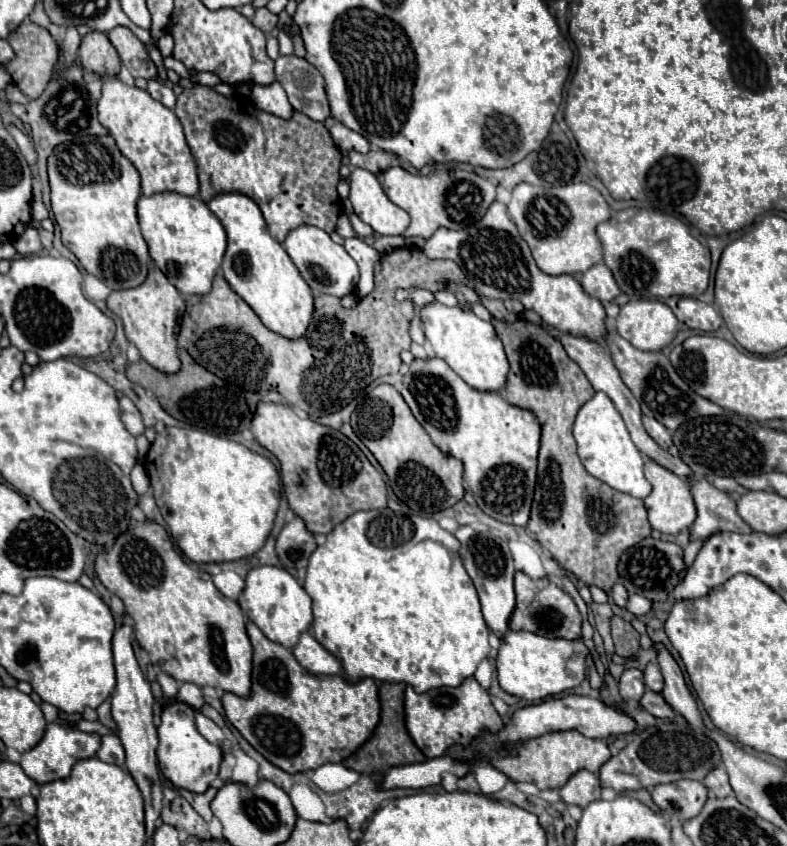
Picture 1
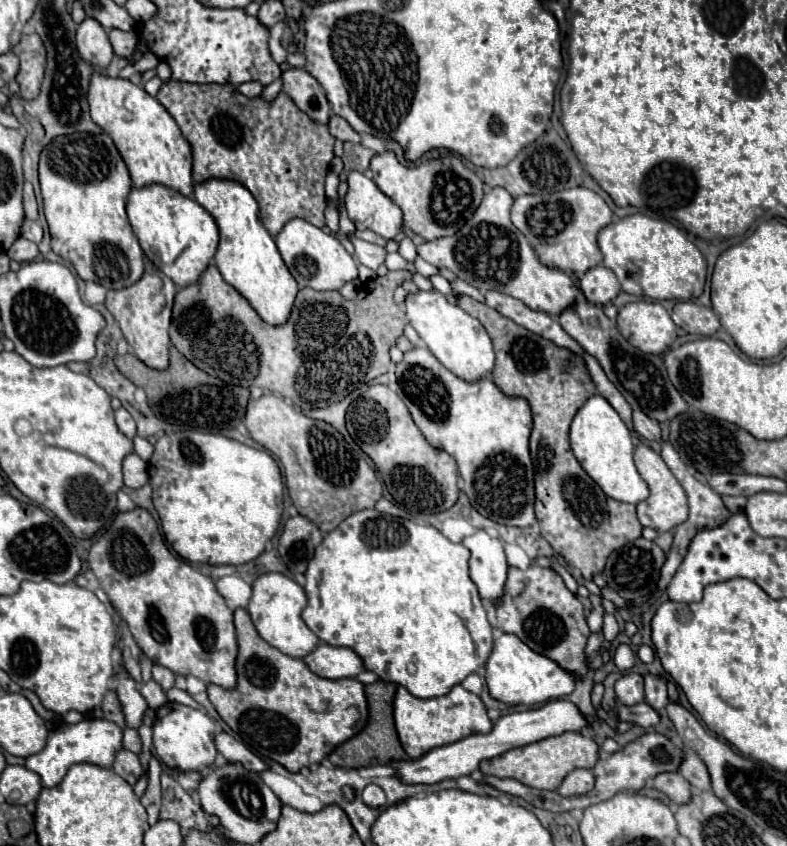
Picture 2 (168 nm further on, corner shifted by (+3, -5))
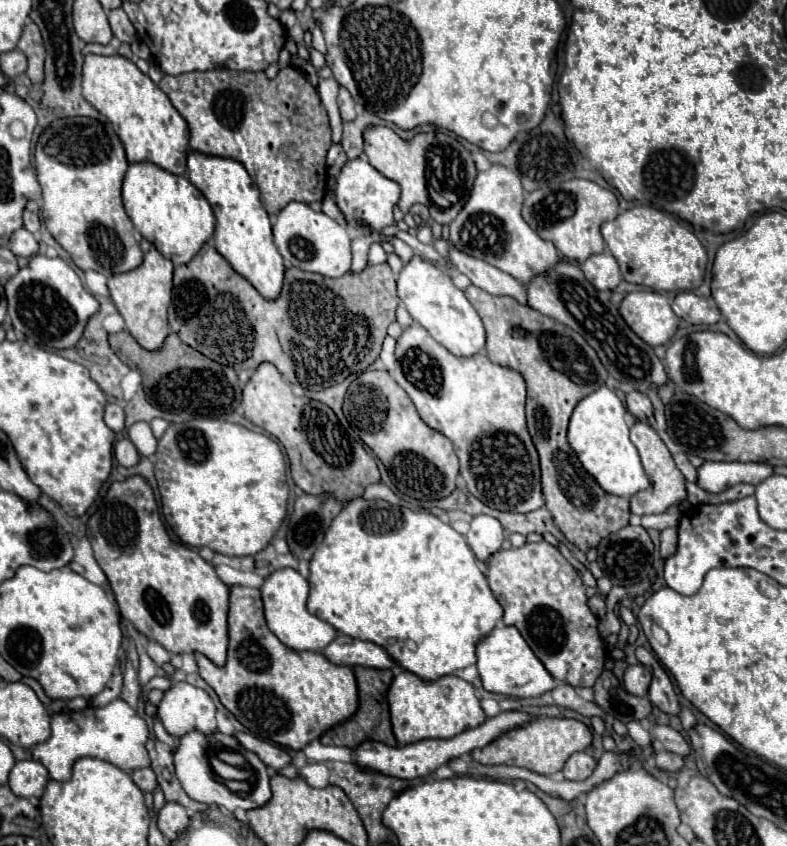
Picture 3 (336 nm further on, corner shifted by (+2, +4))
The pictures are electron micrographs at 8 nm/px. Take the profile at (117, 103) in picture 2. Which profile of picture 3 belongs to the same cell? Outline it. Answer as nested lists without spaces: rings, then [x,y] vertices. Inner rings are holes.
[[[87,54],[83,64],[83,96],[111,120],[129,162],[153,162],[171,174],[185,174],[189,146],[187,122],[175,110],[167,94],[163,94],[129,58],[121,54]]]

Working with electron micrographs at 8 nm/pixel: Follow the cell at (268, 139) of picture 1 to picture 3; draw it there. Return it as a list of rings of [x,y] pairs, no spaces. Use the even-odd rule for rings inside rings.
[[[285,66],[279,70],[279,74],[275,78],[267,78],[265,72],[237,72],[237,70],[229,70],[229,68],[213,68],[207,72],[187,72],[187,74],[179,74],[179,76],[163,76],[159,82],[159,88],[169,96],[169,100],[173,102],[173,106],[177,108],[177,112],[187,120],[189,124],[189,148],[195,152],[203,152],[203,154],[213,154],[213,156],[227,156],[227,158],[235,158],[239,160],[249,176],[255,180],[259,192],[261,192],[261,202],[263,208],[267,210],[269,216],[275,216],[281,208],[285,208],[291,200],[297,202],[321,202],[325,196],[325,182],[327,182],[327,164],[325,164],[325,154],[331,146],[331,126],[329,126],[329,118],[327,112],[319,100],[317,90],[307,82],[305,74],[299,68],[293,66]]]

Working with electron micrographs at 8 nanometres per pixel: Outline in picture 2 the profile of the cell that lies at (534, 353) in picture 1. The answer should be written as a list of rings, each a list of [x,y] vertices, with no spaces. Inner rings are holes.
[[[460,295],[458,305],[484,325],[494,343],[494,383],[504,395],[526,399],[532,409],[534,427],[530,437],[530,453],[536,471],[534,511],[540,525],[540,535],[558,555],[564,557],[568,565],[580,569],[582,577],[590,581],[594,575],[604,571],[608,555],[614,549],[620,549],[642,535],[642,523],[638,521],[636,505],[610,499],[588,477],[570,449],[570,423],[586,399],[596,393],[586,365],[582,357],[574,355],[572,351],[556,347],[552,341],[522,329],[522,325],[516,325],[508,317],[502,317],[498,311],[468,295]]]

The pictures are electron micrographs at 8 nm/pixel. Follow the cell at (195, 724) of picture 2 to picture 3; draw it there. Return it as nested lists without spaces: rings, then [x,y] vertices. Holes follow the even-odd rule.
[[[175,682],[163,692],[157,716],[173,738],[181,738],[191,730],[199,730],[203,734],[217,730],[215,704],[211,696],[189,682]]]

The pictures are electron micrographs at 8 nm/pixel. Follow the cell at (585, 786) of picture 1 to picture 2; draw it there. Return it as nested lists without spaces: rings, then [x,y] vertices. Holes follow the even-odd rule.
[[[574,769],[566,775],[562,785],[558,787],[558,793],[562,797],[574,797],[574,795],[586,795],[594,789],[594,775],[588,769]]]

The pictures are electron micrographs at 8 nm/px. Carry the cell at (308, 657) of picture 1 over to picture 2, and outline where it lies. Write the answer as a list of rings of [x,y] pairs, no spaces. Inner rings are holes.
[[[318,643],[312,653],[304,657],[304,663],[324,679],[344,679],[344,677],[356,677],[364,671],[360,657],[346,647],[330,647],[324,643]]]

